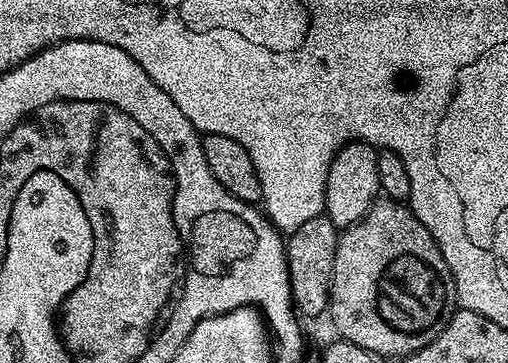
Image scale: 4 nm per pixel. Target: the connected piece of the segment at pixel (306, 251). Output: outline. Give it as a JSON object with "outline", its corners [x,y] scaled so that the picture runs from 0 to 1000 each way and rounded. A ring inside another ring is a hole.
{"outline":[[[638,590],[604,606],[563,658],[569,780],[579,840],[594,873],[620,876],[646,857],[650,793],[657,771],[659,683],[669,656],[665,625]]]}

